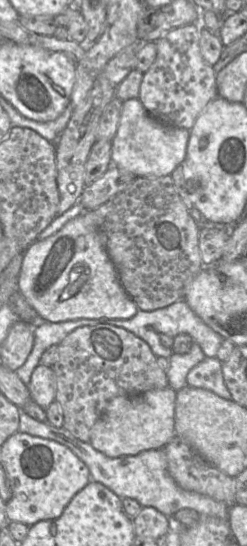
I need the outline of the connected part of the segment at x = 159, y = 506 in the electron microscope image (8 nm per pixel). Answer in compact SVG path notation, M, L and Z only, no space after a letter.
M21 410L19 431L65 445L88 466L91 480L102 483L122 499L135 499L142 507L153 507L167 517L173 517L182 509L193 509L200 515L220 519L228 519L229 517L230 507L224 502L194 491L184 490L177 485L168 471L164 448L145 450L137 455L111 458L96 450L90 442L77 439L64 427L57 428L48 422L37 421Z

